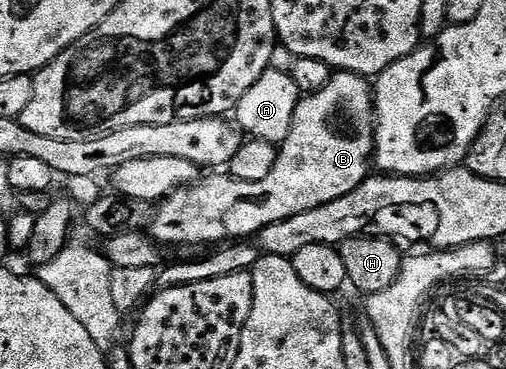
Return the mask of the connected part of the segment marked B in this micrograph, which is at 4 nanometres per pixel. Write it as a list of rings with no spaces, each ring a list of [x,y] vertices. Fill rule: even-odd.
[[[330,73],[327,84],[323,84],[319,92],[304,95],[295,108],[295,120],[291,124],[291,132],[287,140],[280,143],[275,168],[271,168],[267,177],[248,182],[230,178],[225,172],[213,172],[210,173],[213,174],[210,178],[198,177],[192,186],[184,186],[171,192],[161,199],[159,205],[152,211],[147,230],[153,241],[165,248],[168,246],[213,248],[230,240],[245,240],[260,234],[263,228],[267,228],[267,224],[275,224],[275,220],[287,220],[299,212],[319,208],[319,204],[331,204],[331,200],[339,200],[339,196],[347,196],[347,192],[359,188],[359,184],[371,174],[375,125],[373,91],[374,87],[360,74]]]

